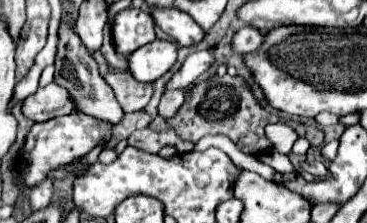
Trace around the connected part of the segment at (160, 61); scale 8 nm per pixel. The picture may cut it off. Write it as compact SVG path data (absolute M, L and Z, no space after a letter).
M156 39L130 55L130 73L138 81L156 81L176 63L178 47L172 41Z

